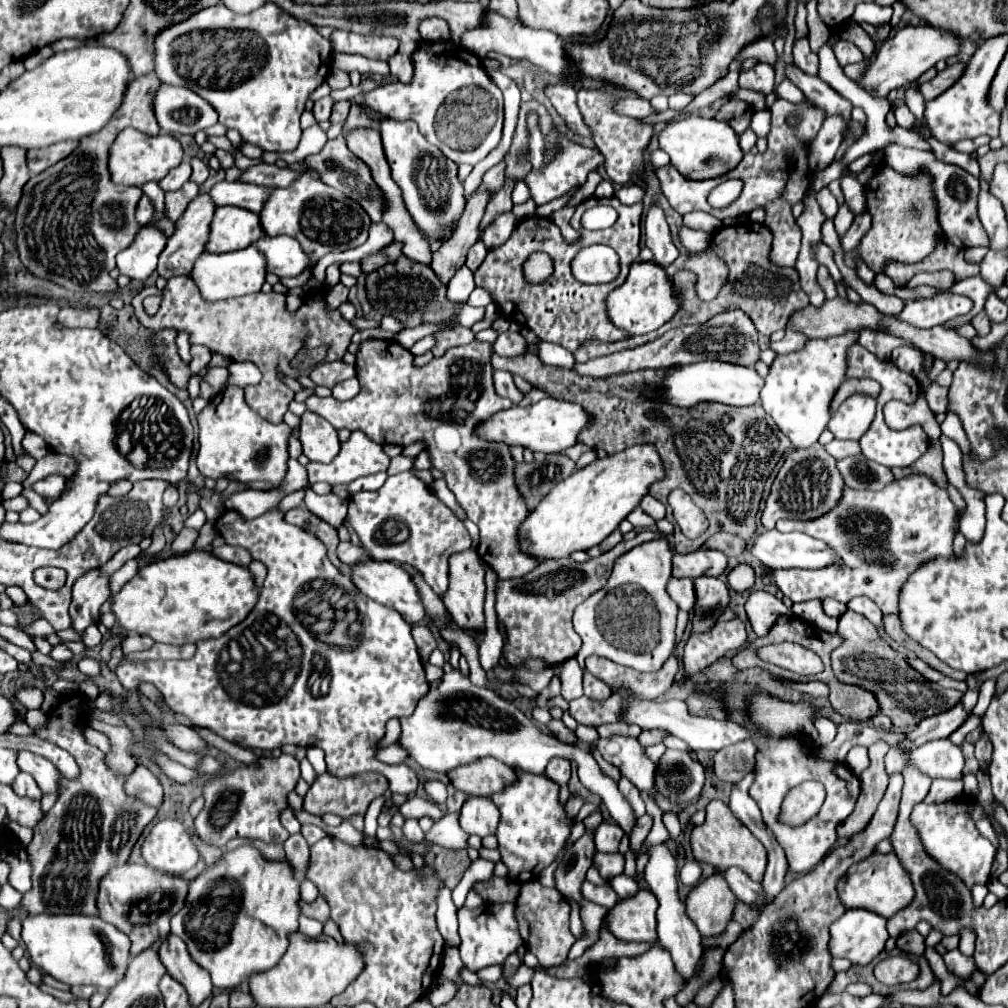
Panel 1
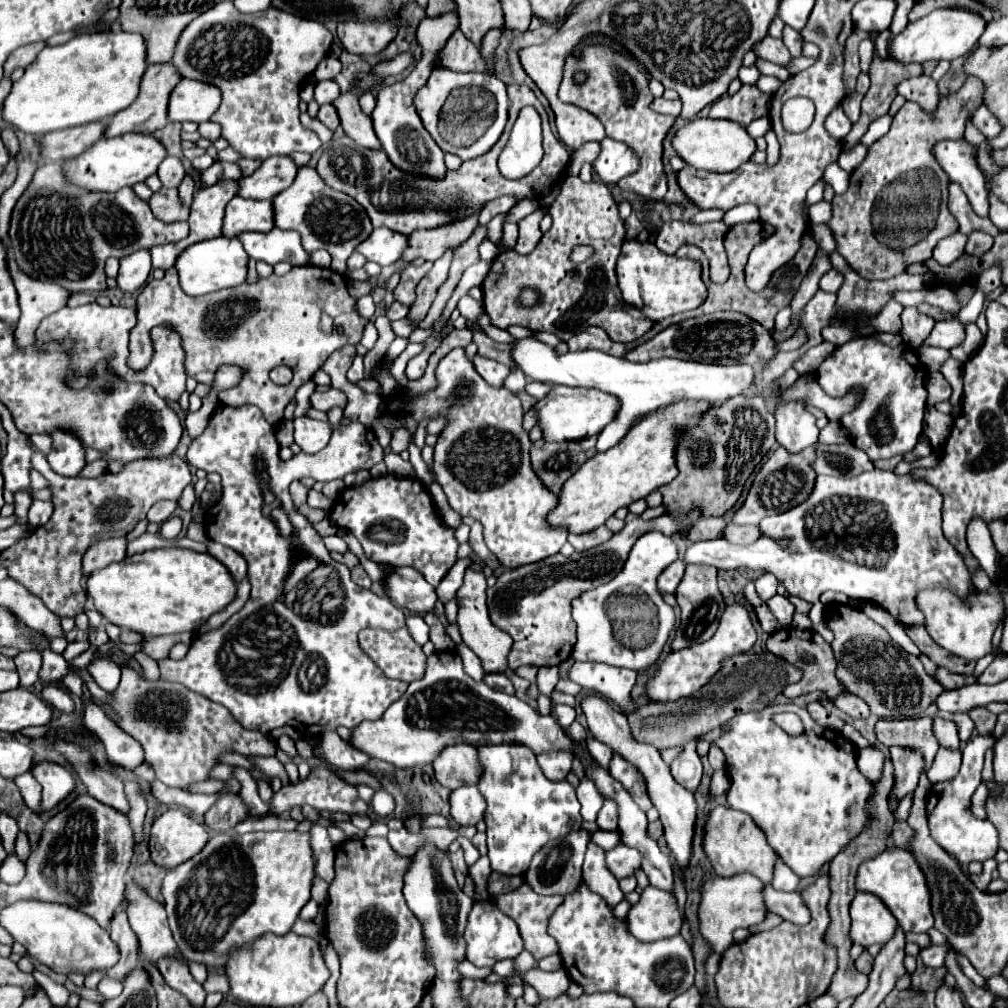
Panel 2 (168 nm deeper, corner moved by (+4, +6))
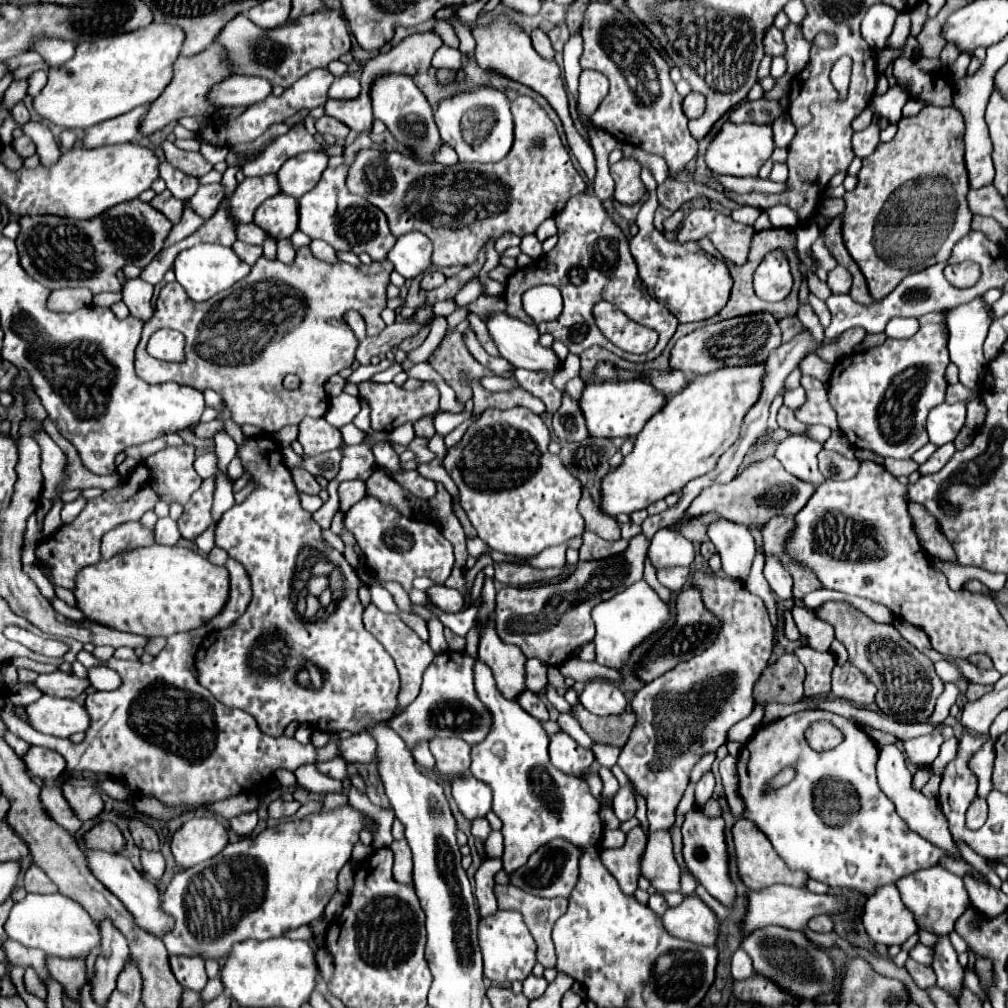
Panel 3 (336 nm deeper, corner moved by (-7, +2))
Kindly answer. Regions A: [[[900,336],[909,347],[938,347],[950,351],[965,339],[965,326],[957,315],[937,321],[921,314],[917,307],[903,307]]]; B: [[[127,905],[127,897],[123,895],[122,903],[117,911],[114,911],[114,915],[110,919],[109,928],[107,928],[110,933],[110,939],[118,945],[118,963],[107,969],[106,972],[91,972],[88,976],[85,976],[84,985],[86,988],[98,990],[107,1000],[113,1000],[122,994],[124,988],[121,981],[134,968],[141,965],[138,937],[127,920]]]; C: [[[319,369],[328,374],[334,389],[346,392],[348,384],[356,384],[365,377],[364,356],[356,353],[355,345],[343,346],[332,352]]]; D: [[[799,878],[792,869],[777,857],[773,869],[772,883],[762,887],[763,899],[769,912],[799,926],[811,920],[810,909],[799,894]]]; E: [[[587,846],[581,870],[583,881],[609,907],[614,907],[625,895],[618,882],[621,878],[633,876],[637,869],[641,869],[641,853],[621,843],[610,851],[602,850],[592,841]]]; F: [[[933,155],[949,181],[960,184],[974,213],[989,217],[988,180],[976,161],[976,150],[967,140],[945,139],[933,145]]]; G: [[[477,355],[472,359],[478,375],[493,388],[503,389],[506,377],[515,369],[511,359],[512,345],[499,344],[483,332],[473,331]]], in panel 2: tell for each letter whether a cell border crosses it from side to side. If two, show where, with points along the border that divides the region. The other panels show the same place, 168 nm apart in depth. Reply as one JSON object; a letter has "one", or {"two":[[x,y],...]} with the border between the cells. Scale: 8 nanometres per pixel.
{"A":{"two":[[935,322],[926,338],[920,344],[920,347]]},"B":{"two":[[120,981],[116,977],[105,976],[95,986],[96,988]]},"C":{"two":[[357,353],[345,372],[345,377],[350,382]]},"D":{"two":[[771,883],[778,890],[798,890]]},"E":{"two":[[605,851],[604,861],[606,867],[618,881]]},"F":"one","G":{"two":[[477,355],[500,361],[511,370]]}}

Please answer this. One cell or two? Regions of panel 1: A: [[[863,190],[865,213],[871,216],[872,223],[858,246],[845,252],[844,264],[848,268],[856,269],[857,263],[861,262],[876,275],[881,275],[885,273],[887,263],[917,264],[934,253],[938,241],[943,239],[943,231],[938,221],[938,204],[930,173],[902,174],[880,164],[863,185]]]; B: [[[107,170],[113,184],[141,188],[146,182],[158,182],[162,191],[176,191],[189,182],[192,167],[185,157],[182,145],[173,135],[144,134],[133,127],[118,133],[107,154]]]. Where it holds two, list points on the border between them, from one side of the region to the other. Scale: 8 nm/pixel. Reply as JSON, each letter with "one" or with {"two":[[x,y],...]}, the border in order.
{"A":"one","B":{"two":[[186,158],[172,167],[159,183]]}}

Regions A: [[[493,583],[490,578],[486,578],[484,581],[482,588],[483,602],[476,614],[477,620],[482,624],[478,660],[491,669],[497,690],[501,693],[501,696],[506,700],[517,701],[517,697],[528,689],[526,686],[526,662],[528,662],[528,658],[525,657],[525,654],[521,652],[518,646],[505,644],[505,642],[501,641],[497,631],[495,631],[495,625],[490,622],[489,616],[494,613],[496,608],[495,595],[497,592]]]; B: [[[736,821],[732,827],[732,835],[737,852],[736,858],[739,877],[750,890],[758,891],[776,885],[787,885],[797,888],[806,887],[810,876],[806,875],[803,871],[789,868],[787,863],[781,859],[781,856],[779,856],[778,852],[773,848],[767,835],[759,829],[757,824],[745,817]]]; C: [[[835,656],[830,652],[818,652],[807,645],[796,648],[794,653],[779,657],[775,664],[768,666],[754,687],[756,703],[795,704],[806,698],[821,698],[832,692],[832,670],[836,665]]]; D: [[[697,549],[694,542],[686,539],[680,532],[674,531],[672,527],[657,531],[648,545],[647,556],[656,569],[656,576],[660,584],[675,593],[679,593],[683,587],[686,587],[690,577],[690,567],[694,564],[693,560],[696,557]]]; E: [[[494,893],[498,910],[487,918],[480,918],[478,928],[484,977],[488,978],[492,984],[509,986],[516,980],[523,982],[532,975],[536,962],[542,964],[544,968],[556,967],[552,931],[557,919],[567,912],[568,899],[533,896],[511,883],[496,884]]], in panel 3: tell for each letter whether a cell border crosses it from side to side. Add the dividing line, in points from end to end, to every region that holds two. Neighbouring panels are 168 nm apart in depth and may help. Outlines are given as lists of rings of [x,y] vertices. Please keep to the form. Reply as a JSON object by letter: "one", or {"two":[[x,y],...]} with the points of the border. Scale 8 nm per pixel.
{"A":"one","B":"one","C":{"two":[[795,653],[796,658],[805,671],[805,679],[803,681],[804,696]]},"D":{"two":[[689,567],[676,565],[656,569]]},"E":{"two":[[498,909],[516,910],[521,915],[522,921],[536,945],[536,961]]}}

